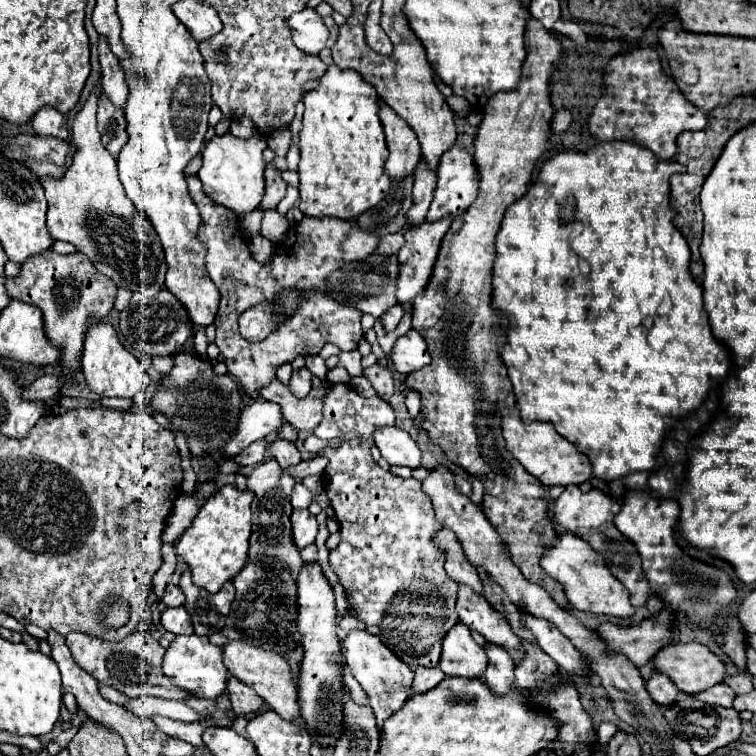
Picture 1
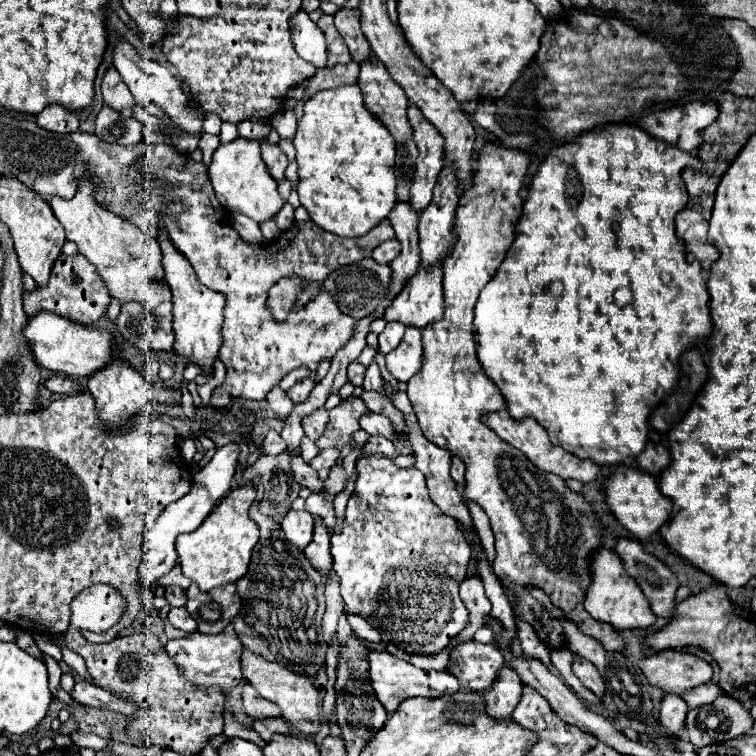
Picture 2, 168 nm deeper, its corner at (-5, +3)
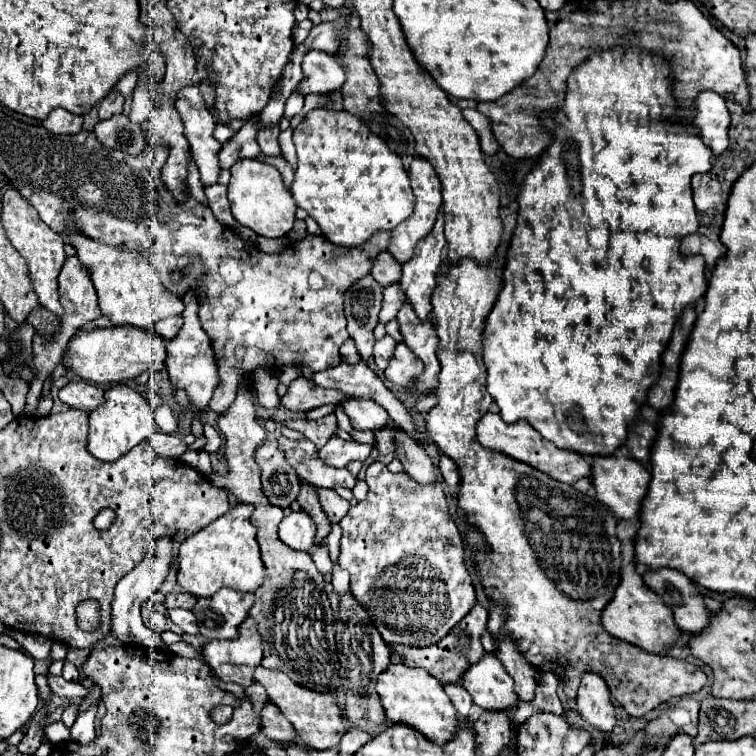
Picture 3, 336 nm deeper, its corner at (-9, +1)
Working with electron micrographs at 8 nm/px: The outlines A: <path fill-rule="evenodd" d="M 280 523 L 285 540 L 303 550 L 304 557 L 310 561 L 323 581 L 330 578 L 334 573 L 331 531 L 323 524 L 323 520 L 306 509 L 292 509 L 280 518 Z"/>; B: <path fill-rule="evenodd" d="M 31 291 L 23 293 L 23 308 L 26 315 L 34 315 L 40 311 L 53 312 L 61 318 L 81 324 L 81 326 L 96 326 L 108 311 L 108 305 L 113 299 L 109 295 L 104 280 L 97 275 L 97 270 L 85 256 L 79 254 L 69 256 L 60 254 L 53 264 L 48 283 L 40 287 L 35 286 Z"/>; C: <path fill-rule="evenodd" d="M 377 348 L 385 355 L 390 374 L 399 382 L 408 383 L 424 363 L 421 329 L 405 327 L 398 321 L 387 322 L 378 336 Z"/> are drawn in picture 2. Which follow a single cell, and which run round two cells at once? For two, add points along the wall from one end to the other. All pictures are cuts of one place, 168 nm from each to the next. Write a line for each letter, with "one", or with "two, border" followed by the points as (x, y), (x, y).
A: two, border (316, 518), (313, 524), (311, 540), (303, 549)
B: one
C: two, border (406, 327), (397, 346), (385, 355)

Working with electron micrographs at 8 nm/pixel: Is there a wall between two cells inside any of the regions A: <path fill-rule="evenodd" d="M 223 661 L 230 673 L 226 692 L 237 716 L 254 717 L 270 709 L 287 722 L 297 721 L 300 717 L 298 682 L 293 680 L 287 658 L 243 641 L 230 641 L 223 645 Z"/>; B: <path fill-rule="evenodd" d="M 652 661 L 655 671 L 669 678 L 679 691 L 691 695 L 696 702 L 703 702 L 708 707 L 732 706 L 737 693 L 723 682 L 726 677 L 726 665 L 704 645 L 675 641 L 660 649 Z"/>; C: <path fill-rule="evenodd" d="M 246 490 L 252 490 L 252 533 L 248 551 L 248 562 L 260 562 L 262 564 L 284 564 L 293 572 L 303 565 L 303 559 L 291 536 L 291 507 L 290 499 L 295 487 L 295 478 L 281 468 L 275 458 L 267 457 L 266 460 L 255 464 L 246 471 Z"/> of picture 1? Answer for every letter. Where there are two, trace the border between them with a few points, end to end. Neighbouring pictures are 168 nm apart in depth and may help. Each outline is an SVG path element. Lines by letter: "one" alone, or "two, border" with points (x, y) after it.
A: two, border (230, 676), (235, 676), (249, 686), (269, 708)
B: two, border (722, 682), (716, 682), (709, 688), (698, 690), (692, 696)
C: one

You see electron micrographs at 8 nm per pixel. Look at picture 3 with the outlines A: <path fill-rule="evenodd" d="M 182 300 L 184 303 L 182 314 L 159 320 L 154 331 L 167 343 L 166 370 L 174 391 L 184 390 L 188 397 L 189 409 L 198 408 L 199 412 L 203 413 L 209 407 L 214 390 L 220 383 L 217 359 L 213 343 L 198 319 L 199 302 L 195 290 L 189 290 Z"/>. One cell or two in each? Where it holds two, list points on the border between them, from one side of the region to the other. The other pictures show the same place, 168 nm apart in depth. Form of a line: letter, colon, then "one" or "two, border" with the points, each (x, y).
A: two, border (181, 315), (183, 320), (181, 327), (166, 342)

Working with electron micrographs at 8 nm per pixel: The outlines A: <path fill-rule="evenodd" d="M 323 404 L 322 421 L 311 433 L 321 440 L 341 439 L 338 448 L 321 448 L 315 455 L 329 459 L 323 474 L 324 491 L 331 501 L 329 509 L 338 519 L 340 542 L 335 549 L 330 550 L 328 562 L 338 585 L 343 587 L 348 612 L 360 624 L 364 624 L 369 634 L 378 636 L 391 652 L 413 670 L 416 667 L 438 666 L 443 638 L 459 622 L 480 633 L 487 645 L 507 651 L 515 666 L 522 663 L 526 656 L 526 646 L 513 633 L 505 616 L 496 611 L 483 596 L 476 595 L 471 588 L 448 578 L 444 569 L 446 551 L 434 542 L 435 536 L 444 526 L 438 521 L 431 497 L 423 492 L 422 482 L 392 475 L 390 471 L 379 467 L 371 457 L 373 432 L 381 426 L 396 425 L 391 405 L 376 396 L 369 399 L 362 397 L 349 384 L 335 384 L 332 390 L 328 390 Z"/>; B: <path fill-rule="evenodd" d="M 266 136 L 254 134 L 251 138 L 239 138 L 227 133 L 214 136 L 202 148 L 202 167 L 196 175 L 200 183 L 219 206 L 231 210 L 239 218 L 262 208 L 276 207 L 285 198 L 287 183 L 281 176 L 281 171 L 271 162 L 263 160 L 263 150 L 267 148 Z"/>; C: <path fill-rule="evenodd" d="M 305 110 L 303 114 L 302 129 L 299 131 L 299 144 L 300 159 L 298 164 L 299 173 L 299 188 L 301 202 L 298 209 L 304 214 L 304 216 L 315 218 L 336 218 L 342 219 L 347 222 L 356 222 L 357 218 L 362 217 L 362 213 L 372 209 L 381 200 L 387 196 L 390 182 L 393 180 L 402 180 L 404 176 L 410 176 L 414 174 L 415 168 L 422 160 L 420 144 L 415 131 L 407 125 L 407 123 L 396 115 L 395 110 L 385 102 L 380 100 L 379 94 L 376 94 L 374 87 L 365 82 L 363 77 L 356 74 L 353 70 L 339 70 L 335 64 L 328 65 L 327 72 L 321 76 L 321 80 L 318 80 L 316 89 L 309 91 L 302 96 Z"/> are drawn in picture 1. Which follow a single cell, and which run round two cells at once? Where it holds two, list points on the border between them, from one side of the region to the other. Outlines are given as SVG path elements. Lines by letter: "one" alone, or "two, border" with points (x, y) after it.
A: two, border (458, 584), (455, 609), (460, 621)
B: two, border (266, 163), (263, 171), (264, 194), (259, 206), (261, 208)
C: two, border (381, 101), (378, 104), (377, 114), (388, 151), (383, 167), (391, 180)

